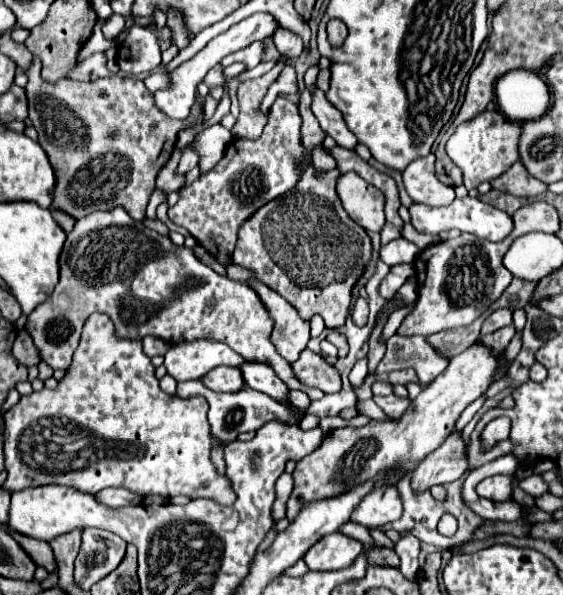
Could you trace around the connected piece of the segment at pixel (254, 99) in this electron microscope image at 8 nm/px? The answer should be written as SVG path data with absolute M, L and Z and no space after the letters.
M281 56L268 74L258 80L246 80L238 86L240 114L231 130L233 138L257 139L261 136L266 124L266 114L260 112L260 102L270 84L278 78L286 60L286 57Z

